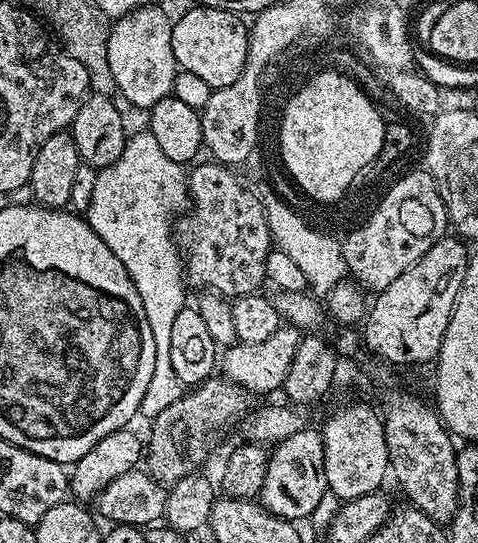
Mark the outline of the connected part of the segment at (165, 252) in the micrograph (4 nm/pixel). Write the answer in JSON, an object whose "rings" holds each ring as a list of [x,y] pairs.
{"rings":[[[147,130],[132,132],[129,135],[118,162],[99,169],[94,182],[94,194],[90,194],[90,206],[86,213],[86,219],[93,230],[118,254],[118,262],[126,266],[134,286],[138,290],[138,298],[142,298],[142,310],[146,310],[146,322],[150,322],[150,334],[154,334],[154,374],[150,374],[150,383],[146,385],[146,394],[142,394],[139,415],[145,416],[145,421],[152,421],[171,406],[178,402],[178,398],[184,395],[185,385],[180,383],[178,374],[174,374],[174,365],[170,359],[170,333],[174,326],[174,318],[178,310],[186,306],[184,300],[184,288],[186,289],[186,264],[182,259],[181,249],[172,241],[174,236],[174,224],[172,228],[172,216],[179,217],[189,207],[188,172],[185,165],[178,162],[170,162],[166,154],[158,147],[154,134]]]}

